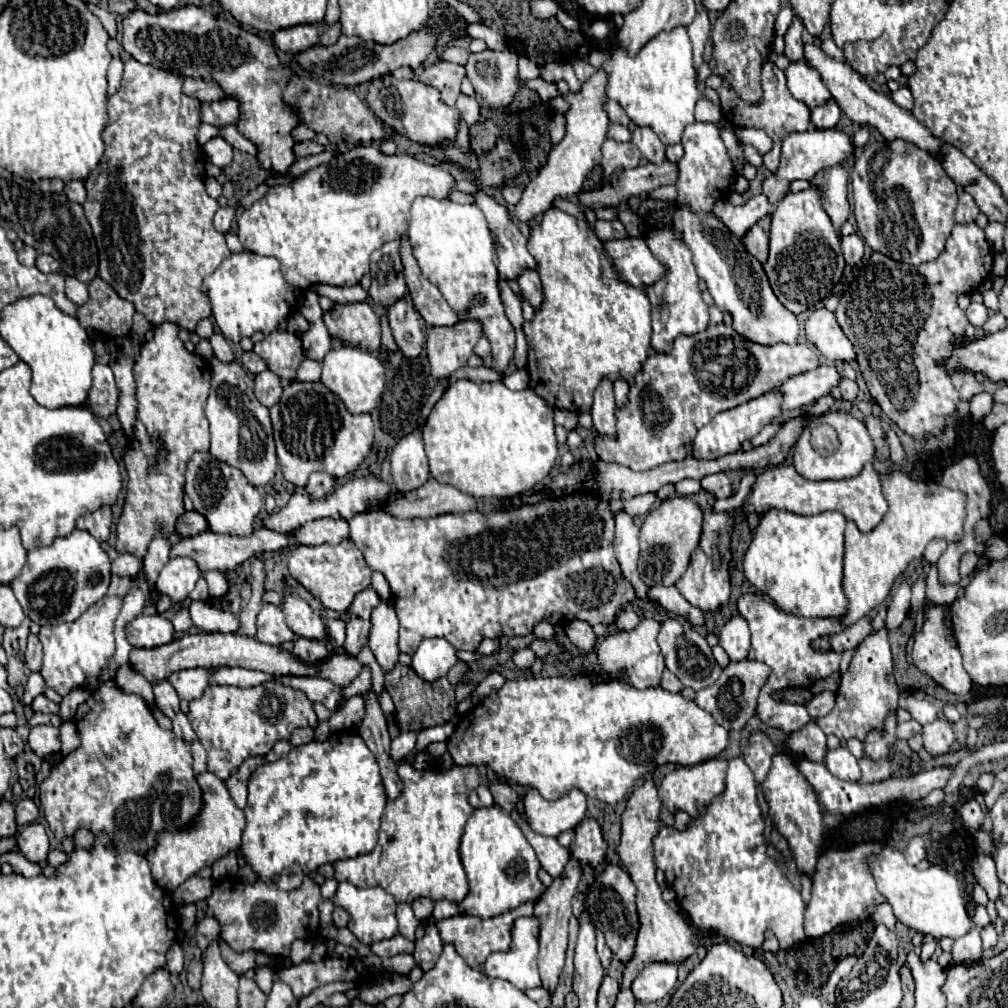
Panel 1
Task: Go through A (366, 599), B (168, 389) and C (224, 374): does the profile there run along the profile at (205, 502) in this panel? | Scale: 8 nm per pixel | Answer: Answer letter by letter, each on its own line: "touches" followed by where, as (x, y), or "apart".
A: apart
B: touches (187, 464)
C: touches (234, 467)

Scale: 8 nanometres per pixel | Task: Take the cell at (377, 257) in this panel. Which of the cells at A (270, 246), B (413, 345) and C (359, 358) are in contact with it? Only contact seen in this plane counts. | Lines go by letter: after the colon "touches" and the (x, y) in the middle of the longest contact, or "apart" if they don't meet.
A: touches (377, 249)
B: touches (394, 303)
C: apart

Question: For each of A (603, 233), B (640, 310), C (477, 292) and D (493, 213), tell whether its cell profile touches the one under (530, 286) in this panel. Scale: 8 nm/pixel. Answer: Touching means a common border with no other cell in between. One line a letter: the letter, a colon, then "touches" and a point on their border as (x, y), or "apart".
A: apart
B: touches (541, 289)
C: apart
D: touches (525, 269)

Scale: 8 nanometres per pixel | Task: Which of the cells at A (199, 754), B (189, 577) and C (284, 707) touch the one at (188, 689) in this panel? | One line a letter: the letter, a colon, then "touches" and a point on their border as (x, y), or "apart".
A: apart
B: apart
C: touches (200, 695)

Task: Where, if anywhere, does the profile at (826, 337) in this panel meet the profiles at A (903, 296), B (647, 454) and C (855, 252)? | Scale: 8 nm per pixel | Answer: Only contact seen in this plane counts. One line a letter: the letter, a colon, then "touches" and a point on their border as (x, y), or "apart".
A: touches (843, 331)
B: touches (814, 347)
C: apart

